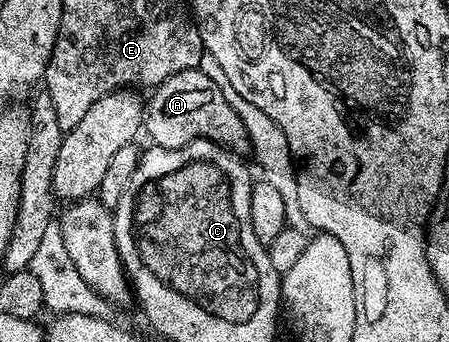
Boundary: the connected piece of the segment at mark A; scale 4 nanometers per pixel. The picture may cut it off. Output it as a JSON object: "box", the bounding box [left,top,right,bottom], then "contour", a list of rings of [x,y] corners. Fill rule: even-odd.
{"box":[144,68,251,154],"contour":[[[200,68],[183,70],[152,89],[153,97],[145,104],[144,135],[149,135],[158,148],[187,146],[192,140],[210,140],[237,154],[251,144],[251,138],[243,126],[243,118],[223,98],[219,86],[207,78]]]}

